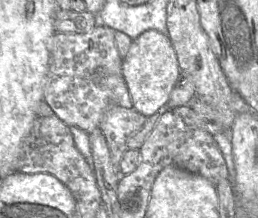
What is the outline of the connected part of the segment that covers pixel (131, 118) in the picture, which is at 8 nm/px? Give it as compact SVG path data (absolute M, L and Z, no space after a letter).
M118 105L110 106L103 115L100 129L110 149L111 162L118 175L118 181L122 176L119 172L119 164L124 153L128 150L127 139L142 128L146 118L135 109Z

